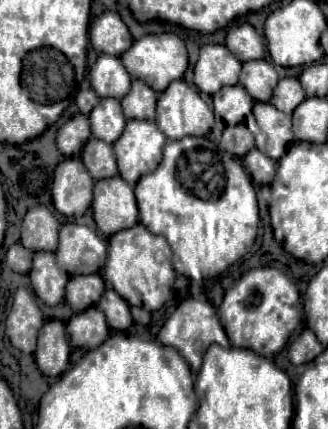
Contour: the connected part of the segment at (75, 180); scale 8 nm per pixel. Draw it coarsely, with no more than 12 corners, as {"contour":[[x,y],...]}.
{"contour":[[80,158],[54,170],[52,200],[60,214],[82,216],[94,180]]}

